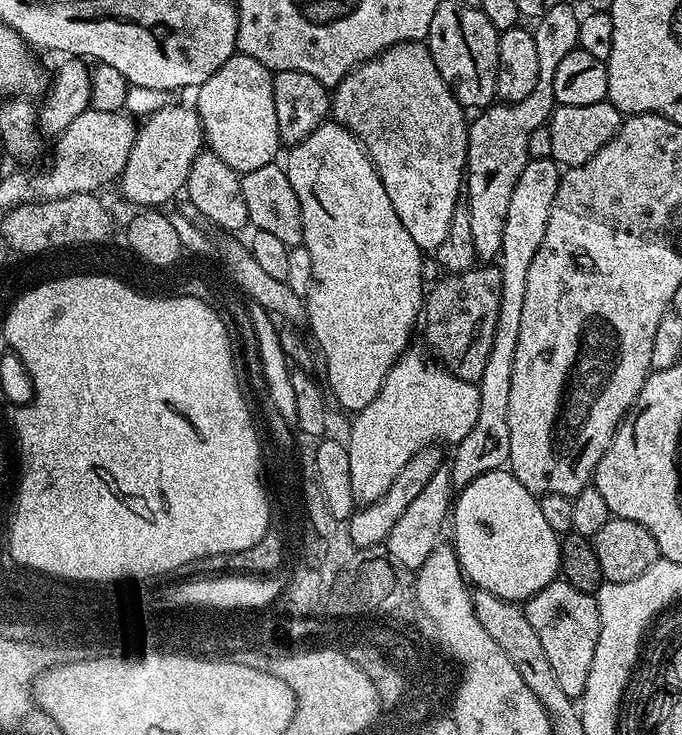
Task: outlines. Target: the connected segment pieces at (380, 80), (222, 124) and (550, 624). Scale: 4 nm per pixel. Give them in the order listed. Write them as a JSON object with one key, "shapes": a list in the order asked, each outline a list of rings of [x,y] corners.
{"shapes":[[[[409,42],[406,44],[396,44],[393,48],[387,48],[382,54],[378,54],[372,60],[367,60],[365,64],[359,64],[342,82],[336,85],[331,93],[332,106],[331,115],[335,123],[340,124],[346,130],[350,130],[360,139],[360,145],[366,149],[373,166],[376,168],[378,178],[382,178],[382,186],[386,186],[386,195],[394,206],[394,211],[398,213],[398,218],[402,226],[406,226],[406,231],[414,242],[418,242],[420,251],[425,254],[435,253],[438,246],[442,246],[442,241],[450,234],[450,218],[454,218],[454,210],[462,200],[462,189],[466,184],[466,169],[468,166],[468,125],[469,121],[464,120],[465,109],[460,107],[456,101],[455,94],[448,88],[448,83],[438,74],[438,66],[434,66],[434,58],[430,54],[427,43]]],[[[237,54],[218,66],[195,93],[194,107],[204,127],[207,147],[238,173],[271,164],[282,151],[272,78],[273,73],[258,58]]],[[[563,578],[551,580],[538,594],[534,594],[529,600],[523,601],[522,607],[526,614],[526,622],[534,626],[542,647],[546,650],[546,659],[554,670],[556,681],[562,685],[562,691],[573,698],[580,698],[586,688],[586,678],[590,678],[590,662],[594,662],[594,650],[598,646],[598,634],[600,633],[600,611],[596,605],[593,593],[574,590]]]]}

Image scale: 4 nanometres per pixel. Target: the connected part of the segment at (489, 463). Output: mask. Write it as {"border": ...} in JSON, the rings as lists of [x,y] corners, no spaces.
{"border":[[[549,158],[546,160],[529,159],[528,165],[518,174],[518,182],[514,185],[514,195],[510,198],[510,210],[506,210],[506,230],[502,234],[502,246],[498,257],[498,267],[502,274],[502,302],[498,310],[498,322],[494,330],[494,342],[490,346],[490,358],[486,358],[486,370],[482,370],[482,378],[478,381],[480,401],[478,402],[478,422],[460,444],[455,445],[453,456],[450,456],[450,471],[453,485],[463,486],[474,482],[483,472],[499,472],[508,463],[510,454],[510,377],[514,374],[514,349],[518,347],[518,326],[522,326],[522,302],[526,294],[526,277],[530,271],[530,262],[534,262],[534,254],[538,254],[538,246],[542,246],[542,234],[546,234],[546,222],[550,222],[550,206],[554,206],[554,194],[558,194],[558,182],[562,175],[561,165]]]}

